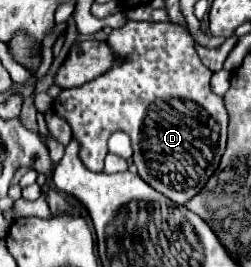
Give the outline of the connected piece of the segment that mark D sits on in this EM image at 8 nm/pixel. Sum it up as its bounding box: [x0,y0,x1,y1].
[52,20,228,204]

